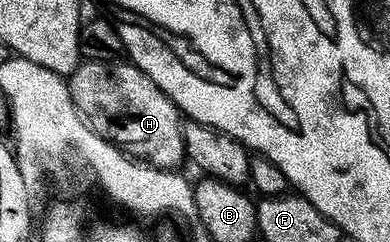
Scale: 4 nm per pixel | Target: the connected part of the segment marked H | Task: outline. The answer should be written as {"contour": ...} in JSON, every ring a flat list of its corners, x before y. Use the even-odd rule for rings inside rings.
{"contour":[[90,61,80,62,79,66,75,68,75,72,67,79,67,88,71,94,71,100,73,105,77,109,77,113,86,123,87,128,93,133,97,133,105,141,115,144,120,151,126,153,130,158,140,162,148,163,150,167,161,167,164,169,175,169,180,165,179,162,184,162,185,156,183,154,183,124,184,120,181,118,181,112,178,107,175,106,173,100,170,99,167,94,161,89,157,89,157,85,153,85,153,81,149,81,149,77,145,73,141,73,141,69,136,67,134,63,130,61,120,61,118,63,93,63]]}

